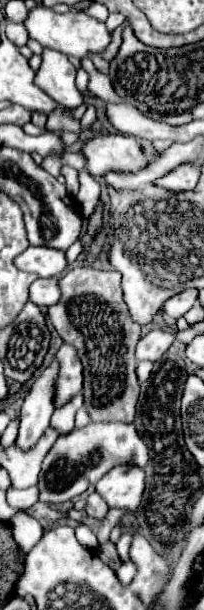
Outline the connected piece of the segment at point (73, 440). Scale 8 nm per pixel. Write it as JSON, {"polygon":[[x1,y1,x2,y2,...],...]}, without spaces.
{"polygon":[[88,423,84,429,74,429,70,435,56,439,48,451,40,473,40,501,42,503,66,503,86,493,96,481,112,467,130,463,144,467,148,463,148,449,132,423]]}

